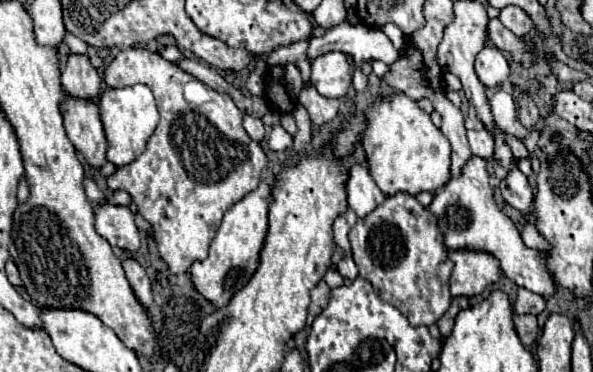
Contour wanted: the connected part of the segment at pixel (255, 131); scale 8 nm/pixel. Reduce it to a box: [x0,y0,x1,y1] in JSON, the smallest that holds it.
[244,114,264,142]

